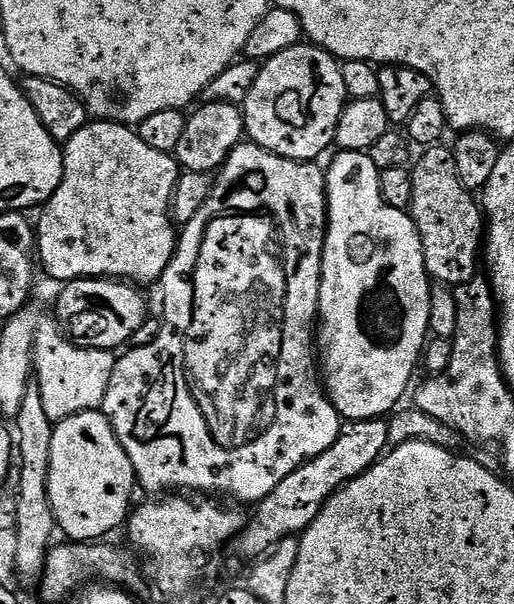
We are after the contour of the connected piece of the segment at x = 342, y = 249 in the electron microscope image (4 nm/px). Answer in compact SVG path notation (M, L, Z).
M341 151L335 152L336 156L332 159L332 164L326 167L326 182L328 184L328 229L324 232L324 252L322 253L322 277L320 278L320 309L318 312L318 355L322 360L321 376L322 382L325 386L325 394L331 400L332 404L335 405L335 409L339 412L341 418L348 421L364 420L364 419L375 419L383 418L390 412L393 412L396 408L396 403L401 399L405 393L412 375L416 371L416 366L419 368L422 363L422 356L426 346L426 340L429 338L430 332L428 330L428 322L430 321L430 293L432 292L432 283L430 282L430 276L426 265L424 264L424 250L422 249L422 241L420 240L420 234L418 229L414 225L411 214L408 211L399 211L394 209L390 205L386 205L386 201L382 197L382 185L380 184L380 170L374 165L374 161L367 153L362 151Z

